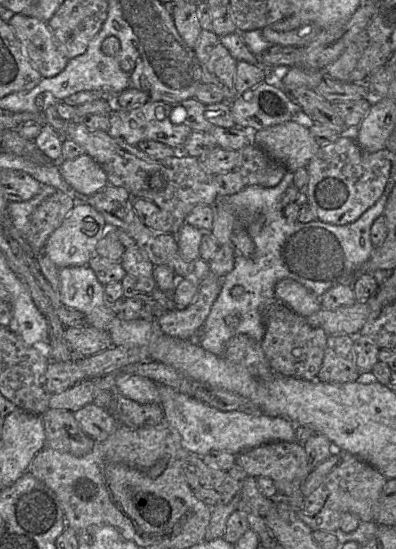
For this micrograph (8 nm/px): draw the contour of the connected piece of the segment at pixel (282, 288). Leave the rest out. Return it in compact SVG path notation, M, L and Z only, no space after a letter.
M293 279L280 280L275 285L275 297L294 313L304 318L322 309L320 297Z

